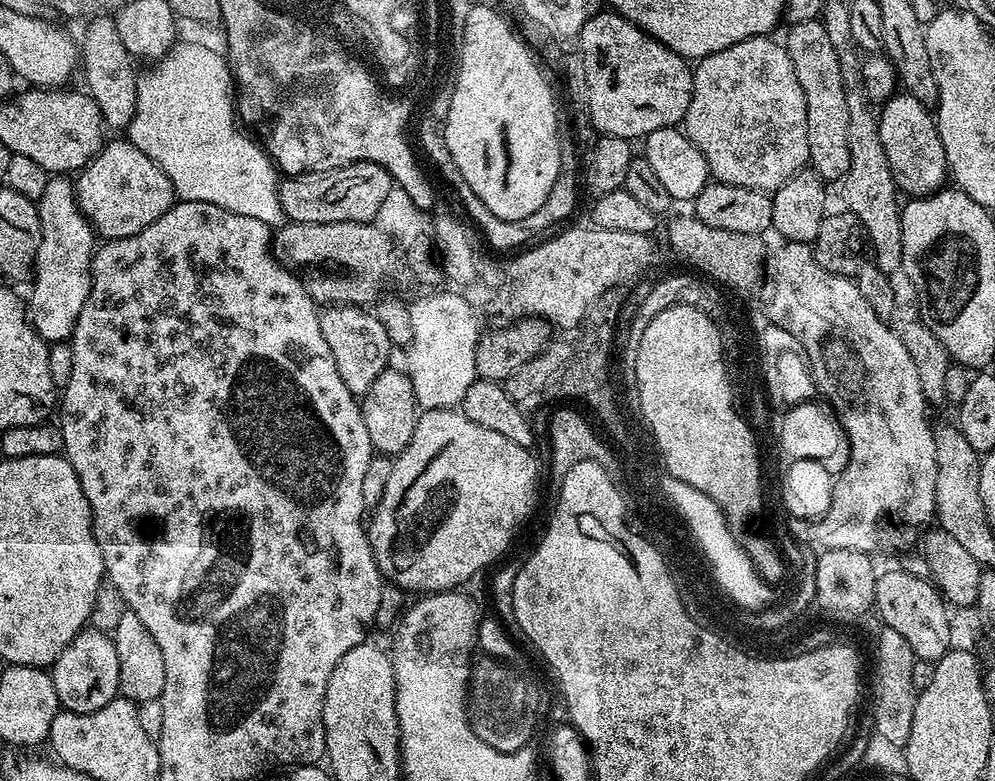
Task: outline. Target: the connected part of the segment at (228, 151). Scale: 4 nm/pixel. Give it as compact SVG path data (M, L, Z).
M180 42L163 60L149 68L152 68L149 72L141 71L136 78L136 117L127 126L126 139L164 171L180 200L210 202L222 206L222 210L258 218L258 222L268 225L269 229L279 229L286 217L280 201L278 172L267 151L247 131L236 129L234 81L227 59L204 44Z

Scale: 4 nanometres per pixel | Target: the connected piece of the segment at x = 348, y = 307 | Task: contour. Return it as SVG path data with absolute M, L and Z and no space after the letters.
M334 304L320 312L322 338L326 338L326 346L330 346L330 354L334 354L334 362L338 366L338 374L342 374L342 382L350 389L353 396L363 398L374 386L374 382L389 367L394 347L387 337L386 326L379 321L377 313L365 310L354 304Z

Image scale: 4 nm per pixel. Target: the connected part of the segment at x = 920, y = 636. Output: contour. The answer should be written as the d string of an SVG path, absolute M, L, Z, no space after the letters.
M903 570L881 571L876 577L874 608L900 640L910 642L910 650L914 650L917 660L940 660L953 647L952 624L948 621L950 608L931 579Z

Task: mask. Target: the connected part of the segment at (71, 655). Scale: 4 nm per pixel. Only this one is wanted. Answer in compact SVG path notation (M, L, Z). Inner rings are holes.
M91 626L85 628L83 632L76 635L74 642L70 642L70 646L66 646L66 650L62 650L62 654L58 654L58 658L50 665L50 675L63 711L90 714L94 710L102 710L102 706L116 699L120 690L118 650L114 646L111 635Z

